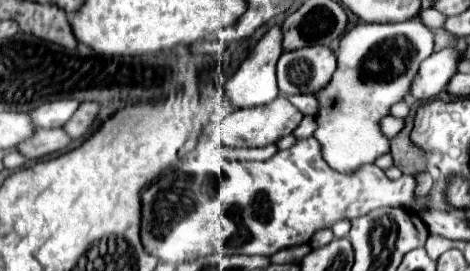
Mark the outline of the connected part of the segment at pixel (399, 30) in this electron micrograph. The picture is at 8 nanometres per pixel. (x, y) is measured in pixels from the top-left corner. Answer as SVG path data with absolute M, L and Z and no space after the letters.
M412 18L398 24L366 24L360 22L352 30L346 32L346 36L340 42L340 54L338 54L338 68L326 88L322 88L316 98L320 102L316 122L318 130L314 132L314 138L322 146L322 156L328 162L330 168L338 172L354 172L362 164L374 162L378 156L386 154L390 150L390 140L380 130L380 118L384 118L388 108L408 96L408 88L412 84L412 78L418 72L418 66L424 58L428 58L434 52L434 34L430 28L426 28L420 18Z

